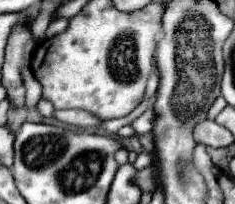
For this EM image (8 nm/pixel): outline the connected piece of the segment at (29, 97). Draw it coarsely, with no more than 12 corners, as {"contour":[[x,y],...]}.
{"contour":[[30,68],[22,70],[26,89],[25,105],[35,108],[42,87]]}

